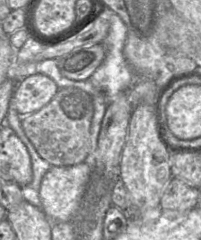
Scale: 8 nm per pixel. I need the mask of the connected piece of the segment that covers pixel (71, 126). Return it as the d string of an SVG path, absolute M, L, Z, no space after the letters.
M76 87L58 89L52 100L39 111L21 119L23 131L38 155L51 166L73 166L90 154L90 126L93 116L91 97Z

